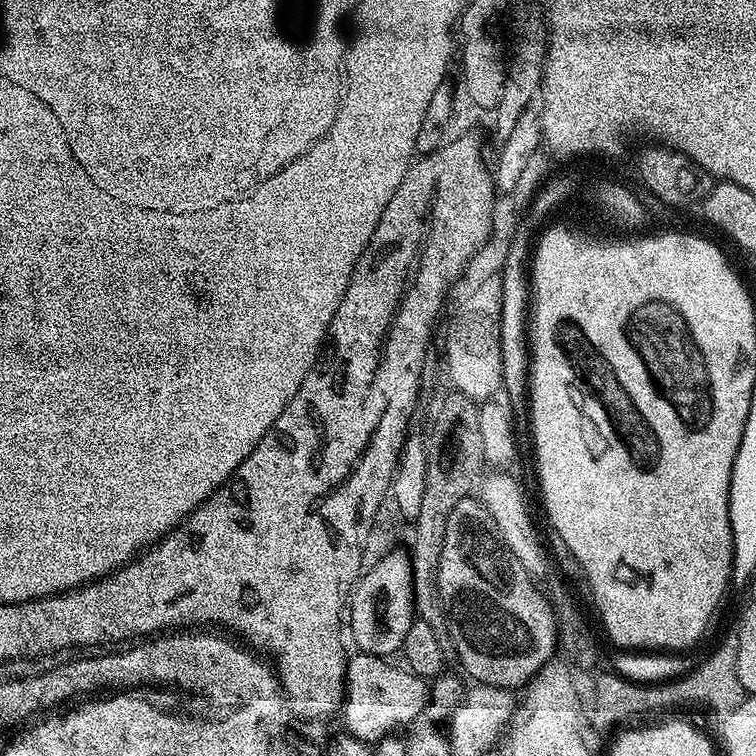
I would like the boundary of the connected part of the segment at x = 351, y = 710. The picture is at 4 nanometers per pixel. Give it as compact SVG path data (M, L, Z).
M353 655L344 675L344 702L342 717L351 735L365 742L379 742L393 735L405 724L411 725L423 713L430 699L430 688L421 677L394 665L382 656Z

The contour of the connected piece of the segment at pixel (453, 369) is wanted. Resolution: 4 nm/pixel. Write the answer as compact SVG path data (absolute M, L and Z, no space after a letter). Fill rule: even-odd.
M490 278L464 302L458 316L450 316L447 321L446 368L452 382L451 387L477 402L487 402L493 399L503 387L502 294L502 280Z

